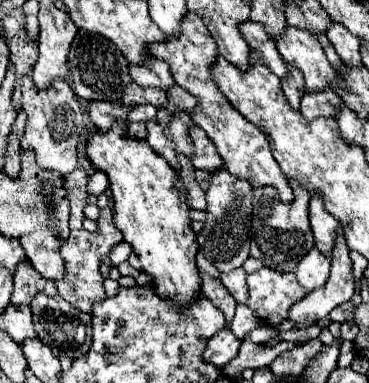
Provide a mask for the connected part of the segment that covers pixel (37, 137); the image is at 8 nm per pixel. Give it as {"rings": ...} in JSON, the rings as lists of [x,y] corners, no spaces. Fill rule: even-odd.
{"rings":[[[32,76],[22,78],[22,110],[28,114],[24,136],[20,146],[24,150],[32,148],[36,152],[36,160],[46,170],[56,170],[62,176],[70,174],[76,168],[76,154],[78,154],[78,142],[84,130],[84,112],[80,106],[78,96],[70,88],[66,80],[56,78],[50,88],[36,90]]]}

